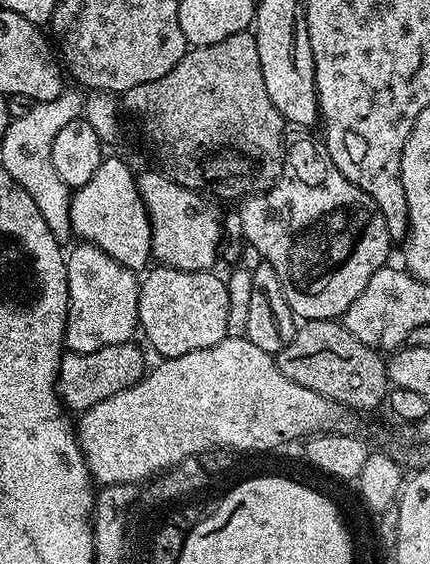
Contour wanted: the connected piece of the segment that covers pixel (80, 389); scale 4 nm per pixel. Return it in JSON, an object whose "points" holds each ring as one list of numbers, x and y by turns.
{"points":[[135,343,101,347,101,351,92,353,67,351,59,364,59,400,72,414,82,415,89,407,117,395,117,391,136,385,144,375,143,353]]}

